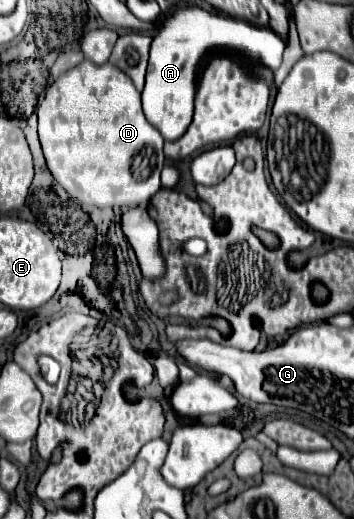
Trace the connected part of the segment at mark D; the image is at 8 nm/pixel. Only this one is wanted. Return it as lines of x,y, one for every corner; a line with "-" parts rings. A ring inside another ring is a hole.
83,60
79,66
71,68
63,76
59,76
47,90
45,98
39,102
39,140
43,146
43,154
47,160
47,168
53,178
77,200
107,208
107,206
139,206
147,204
153,194
161,190
159,174
163,170
163,136
157,128
153,128
143,110
141,110
141,94
113,64
93,64

